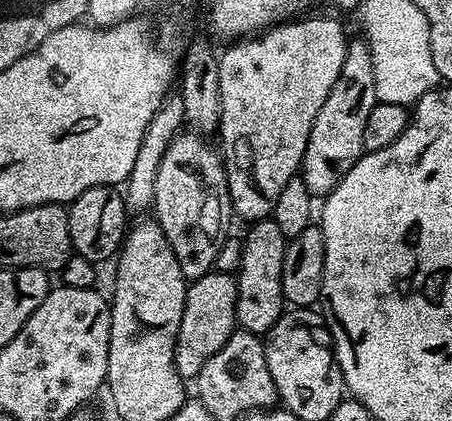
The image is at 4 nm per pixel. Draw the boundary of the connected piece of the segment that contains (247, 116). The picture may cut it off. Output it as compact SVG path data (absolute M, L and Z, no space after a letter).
M312 16L275 24L260 34L230 43L226 47L230 48L220 53L217 62L221 95L219 148L223 153L233 216L242 216L245 222L272 217L275 202L279 202L279 194L283 194L283 186L298 175L315 114L319 114L323 102L327 102L327 94L331 94L331 86L335 86L335 78L339 78L339 69L343 66L347 35L340 22L329 16Z

